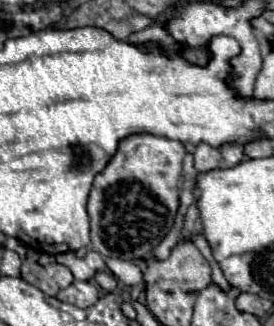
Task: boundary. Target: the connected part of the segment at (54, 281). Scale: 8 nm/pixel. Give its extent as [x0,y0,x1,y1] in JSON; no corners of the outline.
[20,248,74,296]

